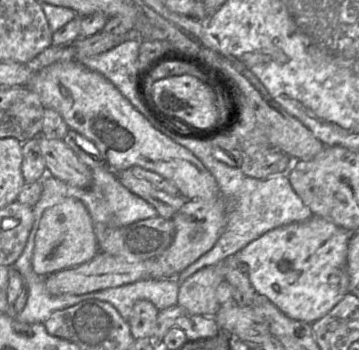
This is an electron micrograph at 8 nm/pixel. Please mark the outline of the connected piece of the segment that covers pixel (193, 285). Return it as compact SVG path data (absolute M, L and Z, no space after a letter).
M224 263L199 270L180 285L177 304L192 314L215 317L221 306L216 291L224 280Z

